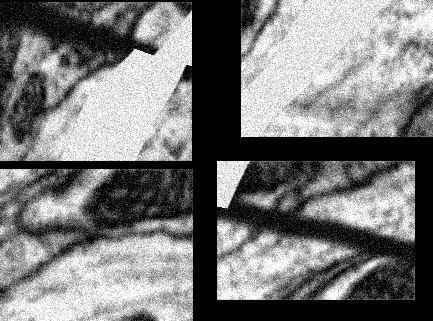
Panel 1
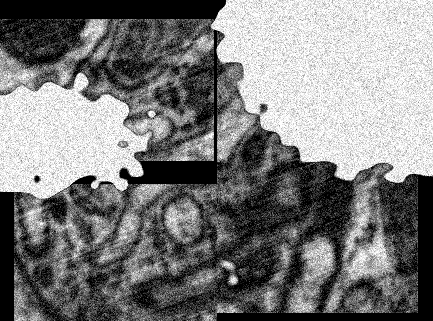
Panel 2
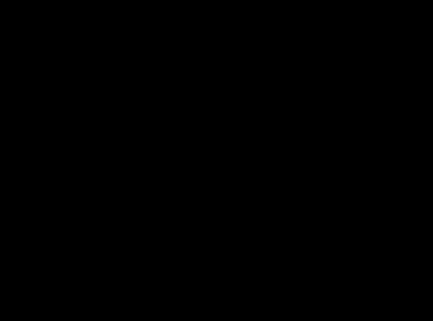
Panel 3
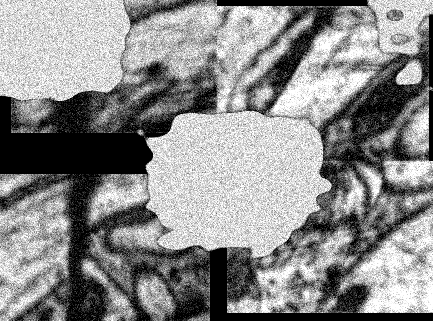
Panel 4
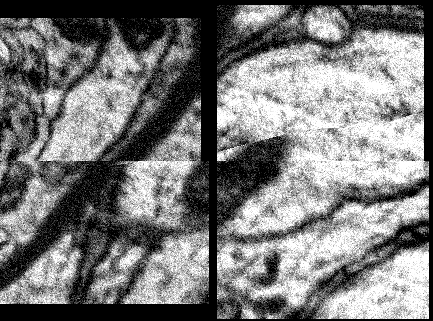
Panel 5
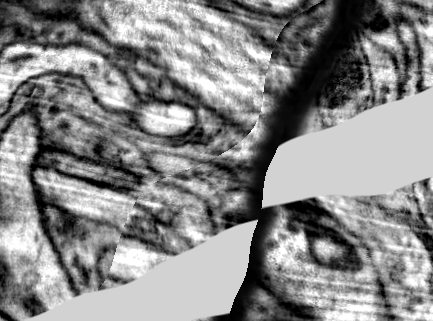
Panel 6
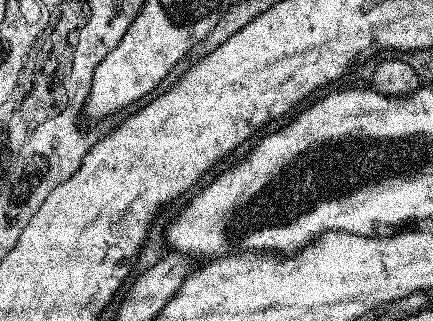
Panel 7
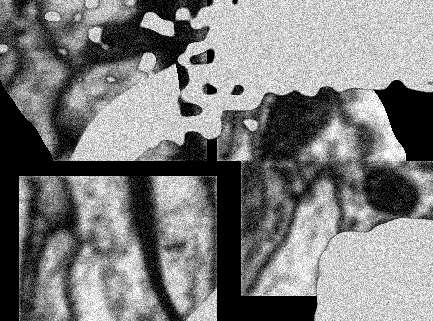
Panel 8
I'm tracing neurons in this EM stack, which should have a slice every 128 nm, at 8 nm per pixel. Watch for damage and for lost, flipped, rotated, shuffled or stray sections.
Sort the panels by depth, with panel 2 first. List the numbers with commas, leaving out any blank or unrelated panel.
2, 6, 4, 1, 7, 5, 8

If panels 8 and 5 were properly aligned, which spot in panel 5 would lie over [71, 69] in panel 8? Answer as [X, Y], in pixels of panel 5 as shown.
[177, 240]

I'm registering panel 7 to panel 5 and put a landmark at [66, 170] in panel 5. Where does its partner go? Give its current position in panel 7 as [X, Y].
[71, 167]

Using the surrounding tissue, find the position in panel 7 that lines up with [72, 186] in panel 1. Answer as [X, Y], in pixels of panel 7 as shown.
[244, 187]

